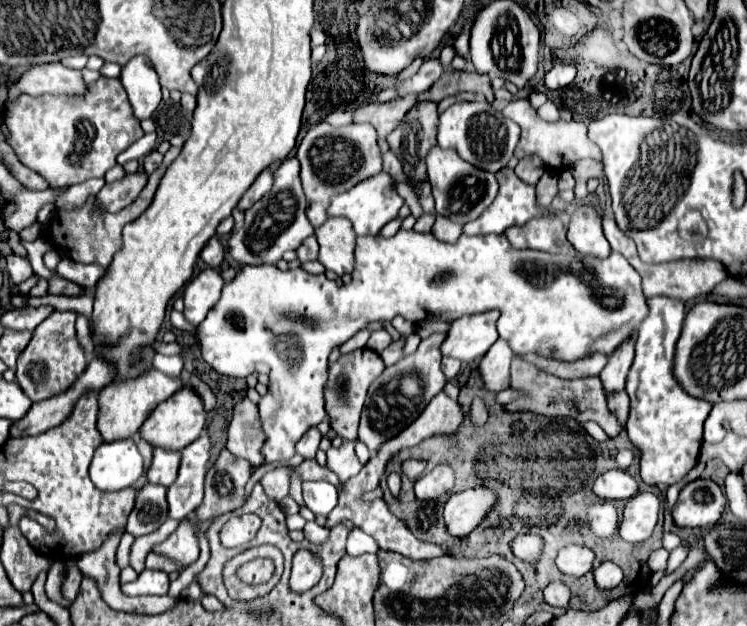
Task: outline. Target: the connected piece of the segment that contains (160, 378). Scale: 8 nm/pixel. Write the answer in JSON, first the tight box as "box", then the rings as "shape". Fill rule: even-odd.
{"box":[97,368,183,440],"shape":[[[147,368],[137,378],[115,380],[113,384],[105,386],[105,390],[99,392],[101,418],[97,420],[103,440],[131,438],[141,428],[141,424],[149,418],[153,408],[163,400],[167,400],[171,394],[175,394],[181,386],[183,386],[183,380],[179,376],[169,376],[157,368]]]}

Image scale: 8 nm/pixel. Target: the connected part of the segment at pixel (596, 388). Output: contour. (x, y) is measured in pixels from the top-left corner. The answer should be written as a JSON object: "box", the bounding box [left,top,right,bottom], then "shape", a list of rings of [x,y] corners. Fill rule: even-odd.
{"box":[505,356,623,438],"shape":[[[521,356],[513,358],[513,368],[511,368],[511,386],[525,390],[529,394],[529,398],[523,400],[515,400],[505,404],[505,410],[515,412],[515,410],[529,410],[529,412],[537,412],[543,416],[571,416],[579,422],[585,420],[595,420],[609,438],[615,438],[623,432],[623,426],[619,422],[619,418],[607,408],[607,398],[605,398],[605,390],[603,384],[597,376],[591,378],[577,378],[577,380],[563,380],[557,376],[551,376],[539,368],[533,368],[531,362],[523,360]]]}

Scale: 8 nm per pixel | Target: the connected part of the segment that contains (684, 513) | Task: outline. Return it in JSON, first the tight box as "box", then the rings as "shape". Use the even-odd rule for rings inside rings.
{"box":[673,486,727,528],"shape":[[[685,486],[673,508],[673,520],[681,528],[713,526],[721,518],[725,504],[727,500],[719,486],[713,488]]]}

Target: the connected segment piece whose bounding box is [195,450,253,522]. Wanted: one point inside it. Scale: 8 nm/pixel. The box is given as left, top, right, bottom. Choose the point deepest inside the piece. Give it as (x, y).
(225, 484)

